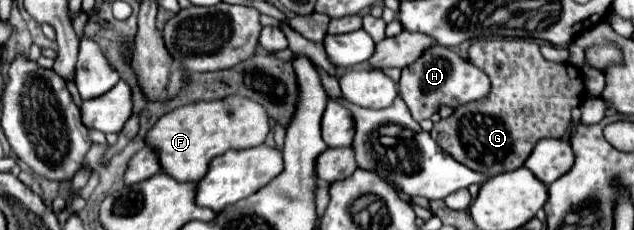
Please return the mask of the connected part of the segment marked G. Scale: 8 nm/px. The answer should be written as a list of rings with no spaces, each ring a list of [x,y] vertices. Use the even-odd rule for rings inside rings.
[[[522,38],[478,40],[468,48],[468,62],[474,64],[476,68],[480,68],[482,72],[486,72],[486,76],[492,82],[490,94],[480,100],[454,108],[452,116],[442,118],[430,130],[430,136],[434,138],[434,142],[440,148],[444,148],[444,152],[448,152],[456,162],[460,162],[476,172],[482,172],[486,176],[496,176],[496,174],[520,168],[526,162],[526,158],[532,154],[538,140],[562,138],[562,134],[566,132],[566,128],[570,124],[570,110],[580,104],[580,92],[584,88],[578,68],[574,68],[570,64],[556,64],[556,62],[546,60],[540,54],[536,42],[522,40]]]

